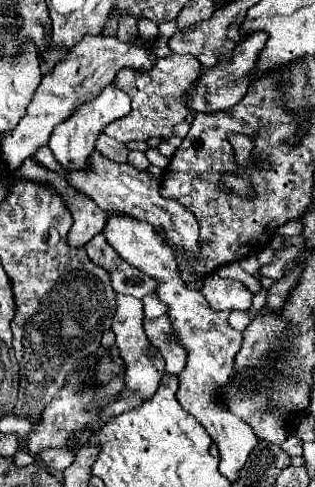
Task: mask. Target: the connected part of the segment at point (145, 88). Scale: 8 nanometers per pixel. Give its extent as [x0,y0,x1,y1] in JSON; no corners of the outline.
[104,54,202,142]

